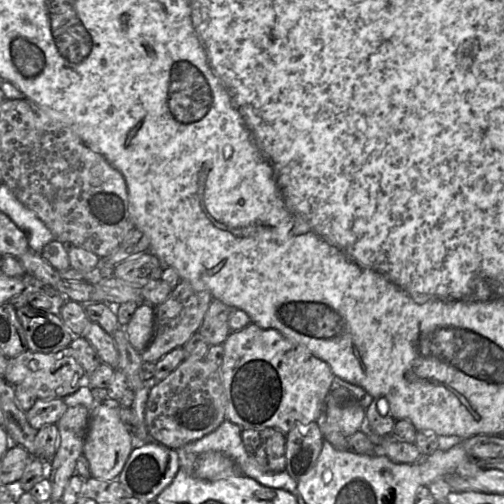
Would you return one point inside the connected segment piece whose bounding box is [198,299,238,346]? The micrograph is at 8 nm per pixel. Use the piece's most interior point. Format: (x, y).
(215, 329)

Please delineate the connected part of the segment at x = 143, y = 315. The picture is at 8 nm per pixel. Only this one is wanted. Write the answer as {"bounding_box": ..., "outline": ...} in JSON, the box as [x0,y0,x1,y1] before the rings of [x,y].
{"bounding_box":[124,303,154,352],"outline":[[[143,303],[138,306],[132,319],[124,329],[131,345],[138,352],[142,352],[152,340],[154,328],[154,307],[150,304]]]}

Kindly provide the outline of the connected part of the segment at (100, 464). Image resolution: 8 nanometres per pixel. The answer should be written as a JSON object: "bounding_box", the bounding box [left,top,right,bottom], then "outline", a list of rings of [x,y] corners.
{"bounding_box":[83,399,133,480],"outline":[[[106,399],[103,402],[98,402],[91,410],[90,424],[83,447],[83,454],[88,459],[90,475],[100,480],[118,479],[133,450],[132,435],[119,417],[118,405],[118,401]]]}

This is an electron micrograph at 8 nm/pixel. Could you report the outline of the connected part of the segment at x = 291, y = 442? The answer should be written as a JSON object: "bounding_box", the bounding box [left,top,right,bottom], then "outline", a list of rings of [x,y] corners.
{"bounding_box":[286,422,324,481],"outline":[[[317,422],[297,425],[286,434],[286,471],[296,481],[310,474],[321,453],[324,437]]]}

